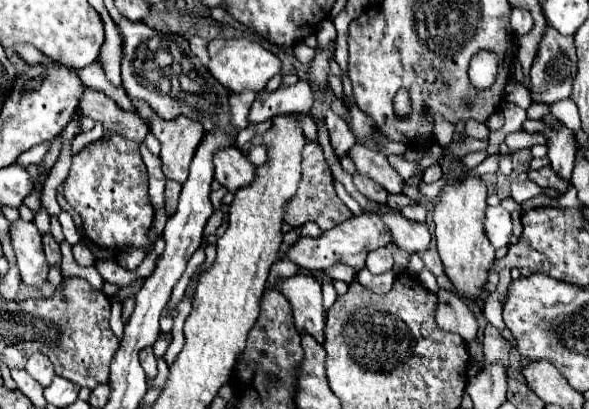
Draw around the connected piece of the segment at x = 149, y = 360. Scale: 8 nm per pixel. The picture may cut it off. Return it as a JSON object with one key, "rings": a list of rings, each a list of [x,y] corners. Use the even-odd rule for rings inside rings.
{"rings":[[[144,347],[138,351],[140,357],[140,365],[146,373],[152,373],[152,377],[156,377],[156,357],[152,353],[152,347]]]}

